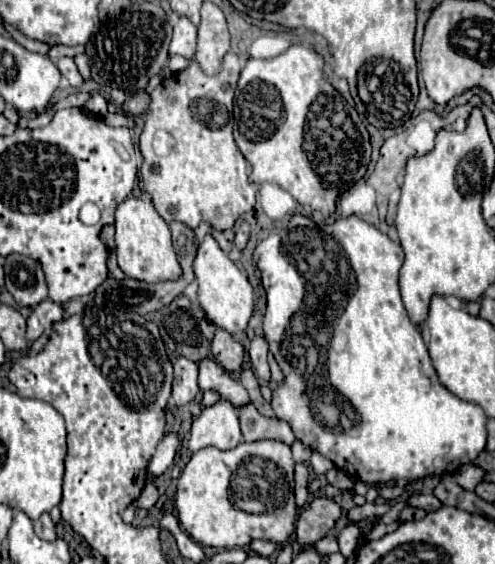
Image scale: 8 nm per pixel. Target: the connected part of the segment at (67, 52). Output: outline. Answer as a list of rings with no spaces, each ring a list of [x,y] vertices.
[[[54,45],[48,53],[48,57],[52,59],[60,59],[60,57],[74,57],[78,53],[82,53],[82,45],[76,45],[76,47],[68,47],[68,45]]]

